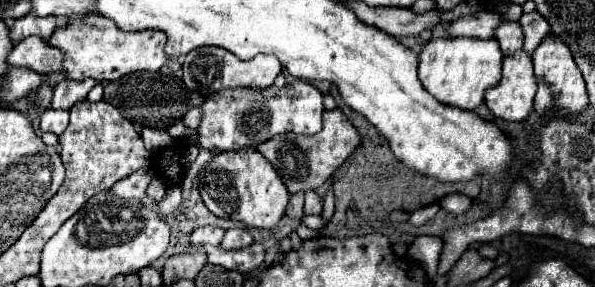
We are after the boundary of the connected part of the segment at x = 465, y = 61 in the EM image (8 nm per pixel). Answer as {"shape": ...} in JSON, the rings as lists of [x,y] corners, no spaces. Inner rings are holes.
{"shape":[[[430,39],[418,51],[418,73],[424,89],[438,101],[466,111],[474,111],[484,101],[484,91],[498,83],[500,63],[502,51],[496,39]]]}

